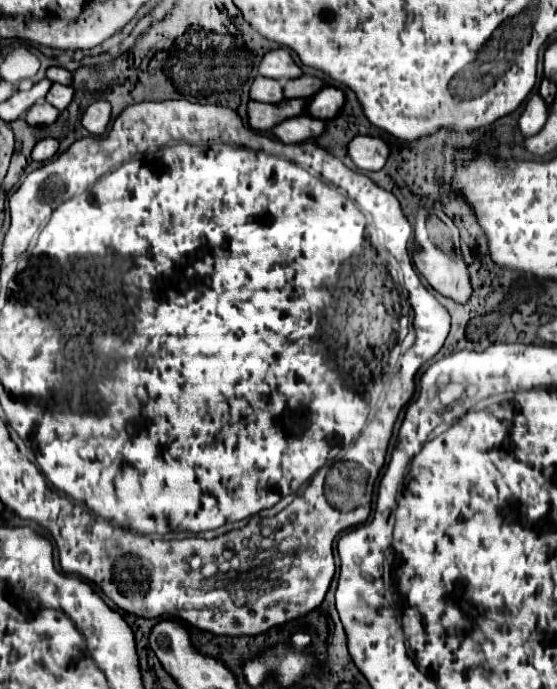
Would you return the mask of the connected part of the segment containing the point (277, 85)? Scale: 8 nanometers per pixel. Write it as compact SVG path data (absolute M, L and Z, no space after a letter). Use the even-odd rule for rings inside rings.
M256 77L250 87L250 97L262 103L280 103L284 99L282 83L268 77Z

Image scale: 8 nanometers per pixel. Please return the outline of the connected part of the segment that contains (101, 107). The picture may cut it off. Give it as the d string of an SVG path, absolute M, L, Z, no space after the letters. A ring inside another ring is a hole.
M100 99L96 103L92 103L84 115L82 115L82 125L92 133L92 135L102 135L108 121L110 121L110 113L112 113L112 105L106 99Z

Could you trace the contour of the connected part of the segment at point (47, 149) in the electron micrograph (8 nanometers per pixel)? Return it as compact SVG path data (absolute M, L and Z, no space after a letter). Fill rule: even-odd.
M44 137L34 145L32 159L34 161L48 161L56 155L56 151L58 151L58 141L54 137Z

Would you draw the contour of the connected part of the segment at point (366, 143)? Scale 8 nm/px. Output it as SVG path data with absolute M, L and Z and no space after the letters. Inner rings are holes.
M358 135L350 141L348 153L358 169L376 171L386 165L386 161L390 157L390 145L386 141L382 141L380 137Z

